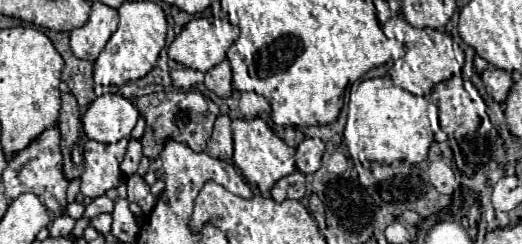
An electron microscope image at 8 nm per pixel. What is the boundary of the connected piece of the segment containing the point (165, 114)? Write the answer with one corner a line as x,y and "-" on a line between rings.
168,90
168,92
156,92
138,98
138,110
146,118
146,134
142,136
144,154
148,158
156,158
164,146
160,138
170,138
182,144
188,144
192,150
200,152
206,150
206,142
212,134
212,126
216,116
220,114
218,106
204,96
200,90

